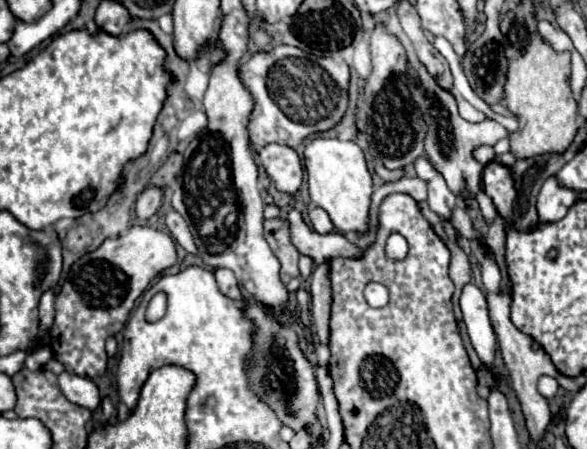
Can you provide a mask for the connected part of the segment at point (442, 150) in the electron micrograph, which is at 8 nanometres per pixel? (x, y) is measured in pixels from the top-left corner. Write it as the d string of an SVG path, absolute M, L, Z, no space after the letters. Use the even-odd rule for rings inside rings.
M409 59L407 89L409 89L411 101L421 113L421 119L429 125L425 135L425 155L431 159L433 167L445 177L449 189L457 195L459 201L467 203L475 199L475 195L483 189L483 165L473 155L475 147L495 145L499 139L507 137L507 129L493 119L487 119L481 123L465 121L457 111L457 101L453 93L443 91L443 87L435 83L433 75L429 75L429 71L419 61Z

